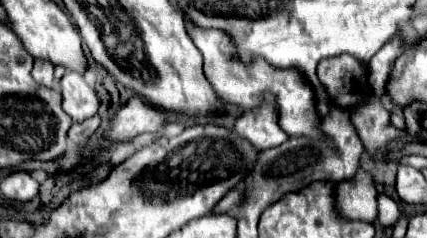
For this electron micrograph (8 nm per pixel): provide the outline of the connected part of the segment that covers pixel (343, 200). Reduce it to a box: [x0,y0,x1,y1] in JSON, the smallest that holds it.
[337,170,377,222]

